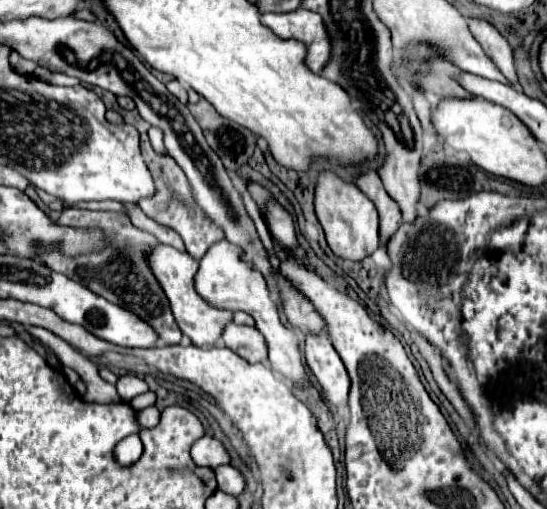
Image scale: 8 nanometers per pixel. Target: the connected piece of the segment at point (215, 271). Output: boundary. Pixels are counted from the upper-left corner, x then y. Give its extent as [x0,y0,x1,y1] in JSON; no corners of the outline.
[195,239,311,389]

